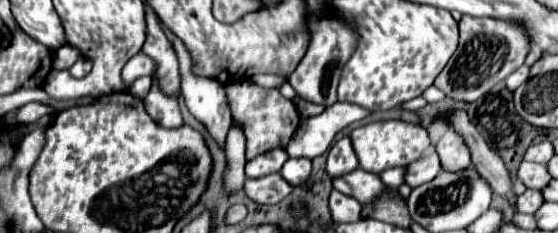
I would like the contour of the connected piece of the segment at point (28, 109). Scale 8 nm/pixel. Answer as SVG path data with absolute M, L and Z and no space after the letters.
M31 102L31 104L25 104L23 108L19 108L17 120L19 120L19 124L31 124L31 122L37 122L45 114L55 114L55 110L49 106L43 106L39 102Z

